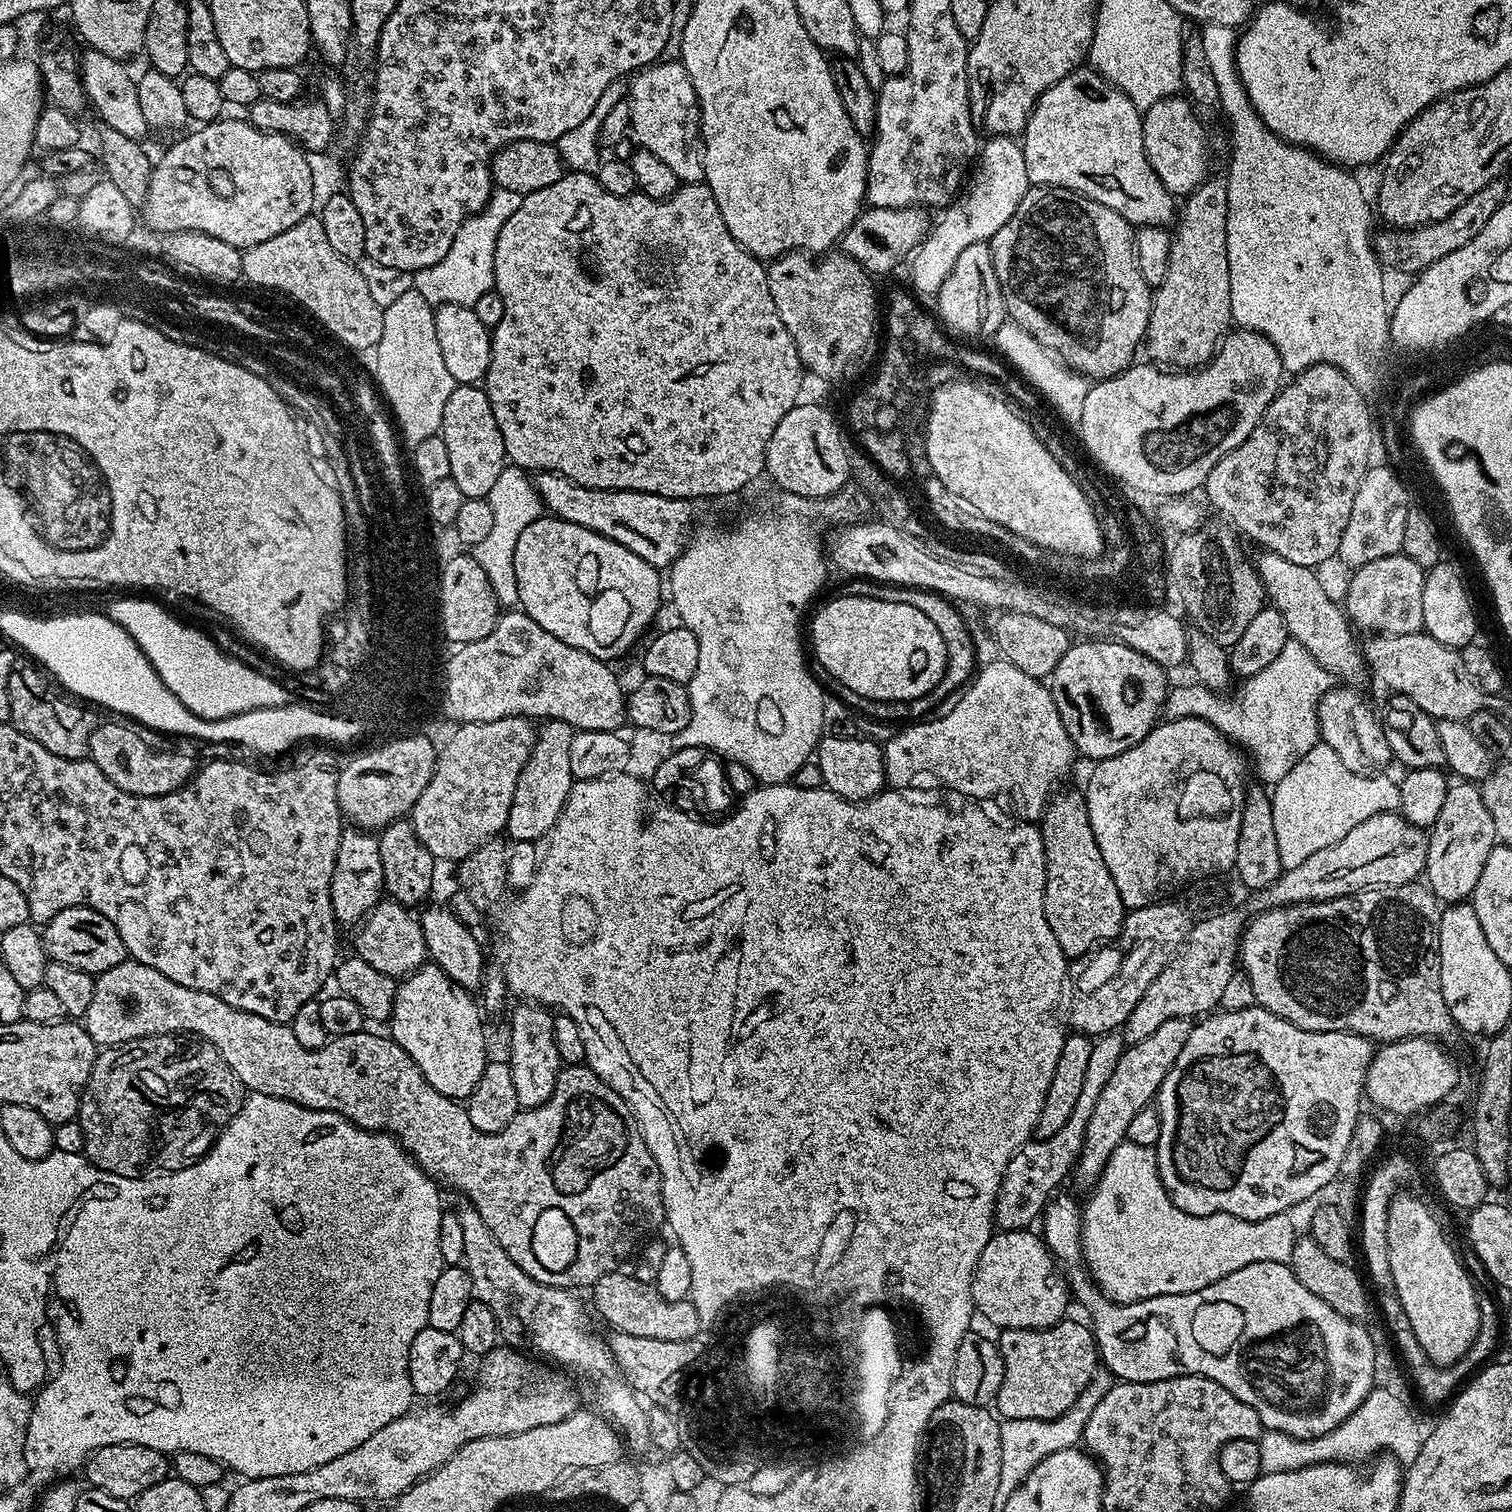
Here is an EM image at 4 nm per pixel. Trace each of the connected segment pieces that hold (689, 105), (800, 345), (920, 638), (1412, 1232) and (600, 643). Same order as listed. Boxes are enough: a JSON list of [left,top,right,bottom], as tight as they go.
[[626,62,704,184],[767,250,882,380],[810,594,944,700],[1386,1194,1480,1365],[514,514,661,662]]

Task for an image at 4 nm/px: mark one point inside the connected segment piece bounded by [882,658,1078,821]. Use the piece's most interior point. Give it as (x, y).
(1003, 735)

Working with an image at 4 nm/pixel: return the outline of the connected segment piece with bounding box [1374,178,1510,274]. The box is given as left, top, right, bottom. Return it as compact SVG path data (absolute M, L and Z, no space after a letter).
M1504 178L1492 180L1482 190L1470 194L1458 210L1454 210L1445 220L1433 224L1426 224L1411 230L1384 230L1376 232L1374 249L1377 259L1384 266L1392 270L1402 270L1411 274L1419 274L1430 267L1438 258L1466 246L1474 238L1478 238L1478 230L1490 222L1492 215L1500 209L1500 205L1509 199L1508 184Z

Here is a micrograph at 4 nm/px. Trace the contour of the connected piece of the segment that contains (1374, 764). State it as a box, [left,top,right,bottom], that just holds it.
[1318,686,1394,774]

